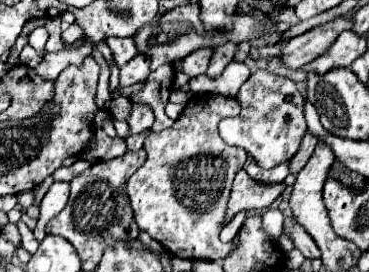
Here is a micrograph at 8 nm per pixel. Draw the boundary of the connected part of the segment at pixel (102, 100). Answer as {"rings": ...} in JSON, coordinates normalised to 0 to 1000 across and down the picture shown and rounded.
{"rings":[[[255,184],[249,206],[266,228],[271,243],[271,276],[266,294],[263,338],[260,338],[260,379],[266,393],[295,415],[295,393],[301,375],[301,342],[295,335],[295,287],[298,287],[298,250],[290,224],[282,217],[274,195]]]}

